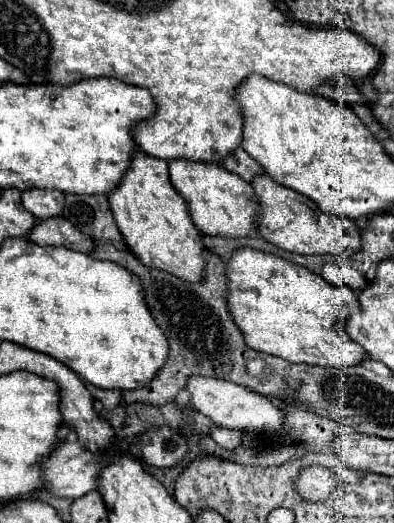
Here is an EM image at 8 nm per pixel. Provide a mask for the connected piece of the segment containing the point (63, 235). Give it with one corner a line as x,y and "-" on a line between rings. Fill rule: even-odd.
49,217
49,219
37,219
33,229
27,235
31,241
37,245
53,245
53,247
67,247
67,249
77,249
83,253
89,253
93,249
93,239
85,237
81,239
81,233
69,225
63,217
-
69,245
81,245
83,247
69,247

